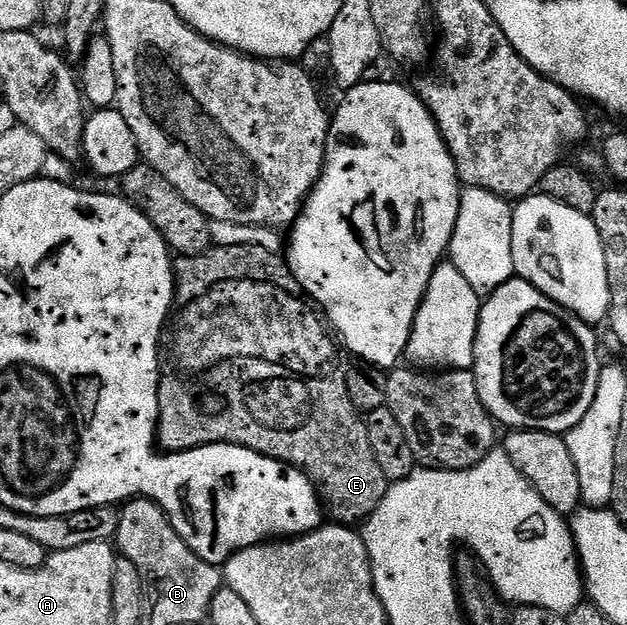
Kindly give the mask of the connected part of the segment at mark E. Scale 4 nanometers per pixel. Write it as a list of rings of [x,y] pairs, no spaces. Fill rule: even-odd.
[[[212,245],[210,250],[188,258],[179,256],[174,259],[175,267],[175,304],[165,323],[163,337],[159,343],[159,424],[157,442],[164,451],[178,452],[196,450],[199,446],[244,446],[267,458],[276,458],[287,466],[296,466],[315,484],[320,499],[336,523],[359,524],[370,516],[381,504],[389,485],[385,472],[373,456],[369,445],[369,432],[364,415],[349,400],[347,387],[348,367],[343,366],[339,355],[340,347],[314,302],[307,297],[295,273],[287,267],[286,261],[263,246],[219,246]]]

